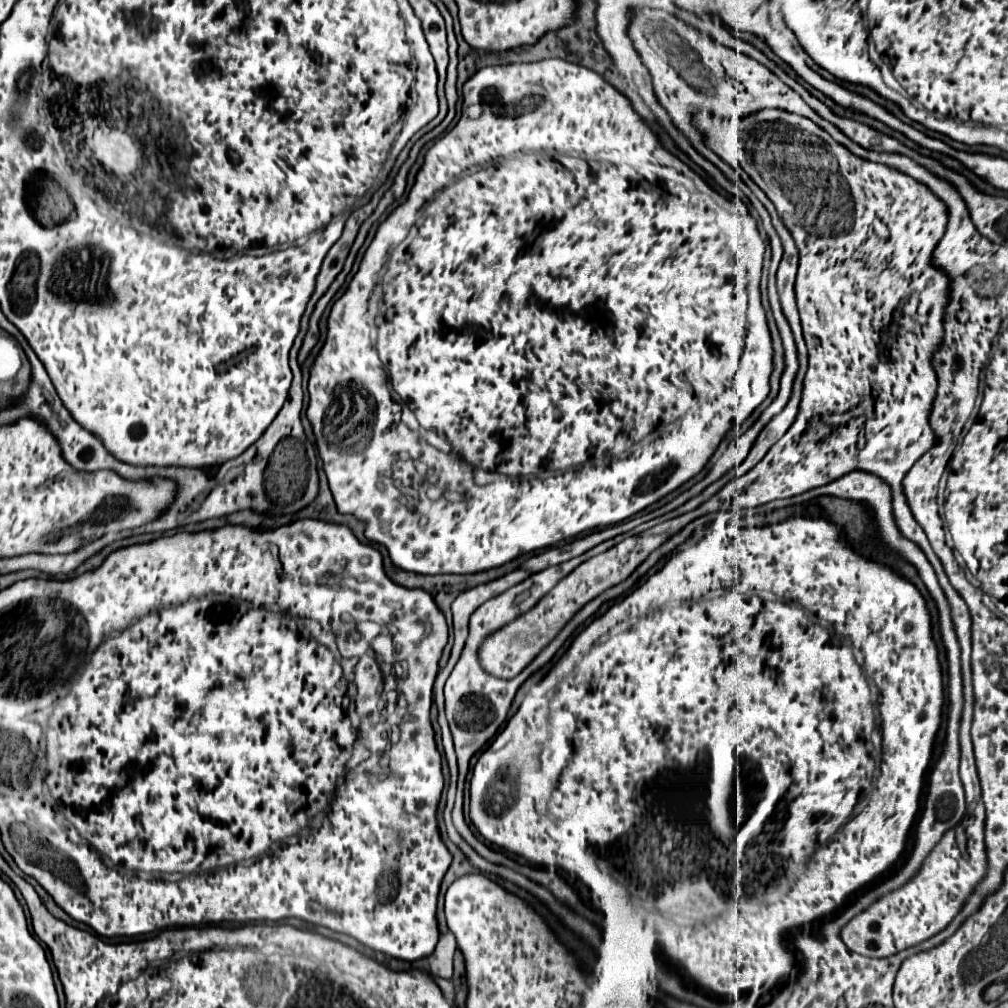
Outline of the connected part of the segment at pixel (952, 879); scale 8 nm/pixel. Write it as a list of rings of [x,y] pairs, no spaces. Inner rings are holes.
[[[961,712],[959,778],[965,790],[965,804],[967,804],[967,814],[961,820],[965,832],[965,856],[955,840],[955,828],[947,830],[939,840],[939,844],[927,854],[923,868],[919,868],[919,872],[907,884],[903,884],[903,888],[895,888],[895,892],[887,892],[887,896],[881,896],[875,904],[871,904],[865,912],[855,916],[841,928],[841,938],[849,950],[871,958],[885,958],[931,938],[955,918],[955,914],[965,904],[967,896],[973,892],[975,884],[985,876],[987,870],[987,856],[985,856],[985,842],[983,842],[985,808],[981,802],[981,788],[979,788],[977,768],[973,760],[973,744],[971,744],[969,728],[971,728],[971,716]]]

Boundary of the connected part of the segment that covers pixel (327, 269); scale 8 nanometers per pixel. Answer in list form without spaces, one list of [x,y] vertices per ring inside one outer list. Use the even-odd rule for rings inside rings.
[[[377,192],[377,194],[371,198],[371,202],[369,202],[367,206],[355,210],[355,212],[349,216],[349,220],[345,222],[345,228],[343,228],[341,238],[331,246],[331,252],[327,252],[327,256],[325,256],[325,260],[323,260],[323,264],[321,264],[319,278],[317,278],[317,282],[315,282],[315,292],[313,292],[315,298],[321,298],[321,294],[325,294],[325,290],[329,288],[329,284],[331,284],[331,282],[335,280],[335,276],[341,272],[343,262],[345,262],[345,258],[347,258],[347,252],[349,252],[349,248],[351,248],[351,244],[353,244],[353,240],[355,240],[355,236],[357,236],[359,226],[363,224],[365,218],[371,216],[371,212],[375,210],[379,198],[381,198],[381,192]]]

